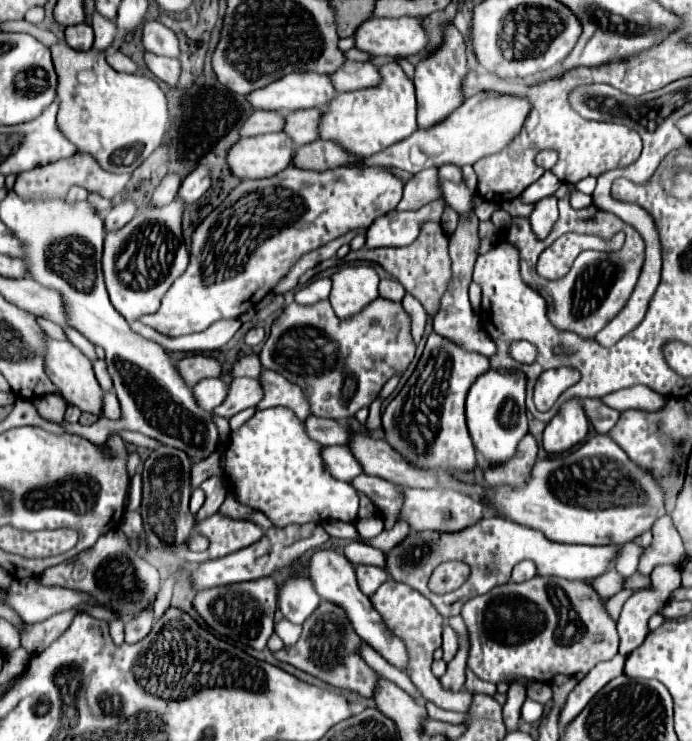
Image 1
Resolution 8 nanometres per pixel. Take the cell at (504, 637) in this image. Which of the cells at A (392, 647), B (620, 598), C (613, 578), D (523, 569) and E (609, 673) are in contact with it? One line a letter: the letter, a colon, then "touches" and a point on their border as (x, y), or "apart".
A: apart
B: touches (608, 612)
C: touches (595, 591)
D: touches (523, 581)
E: touches (602, 661)

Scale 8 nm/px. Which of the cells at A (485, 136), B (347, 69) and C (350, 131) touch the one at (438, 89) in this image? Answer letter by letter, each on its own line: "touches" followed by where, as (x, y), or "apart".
A: touches (442, 119)
B: apart
C: touches (417, 104)

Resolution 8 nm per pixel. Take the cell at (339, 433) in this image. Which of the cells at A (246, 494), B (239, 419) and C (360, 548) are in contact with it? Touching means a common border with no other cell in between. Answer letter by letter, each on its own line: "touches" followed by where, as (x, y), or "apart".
A: touches (309, 436)
B: apart
C: apart

